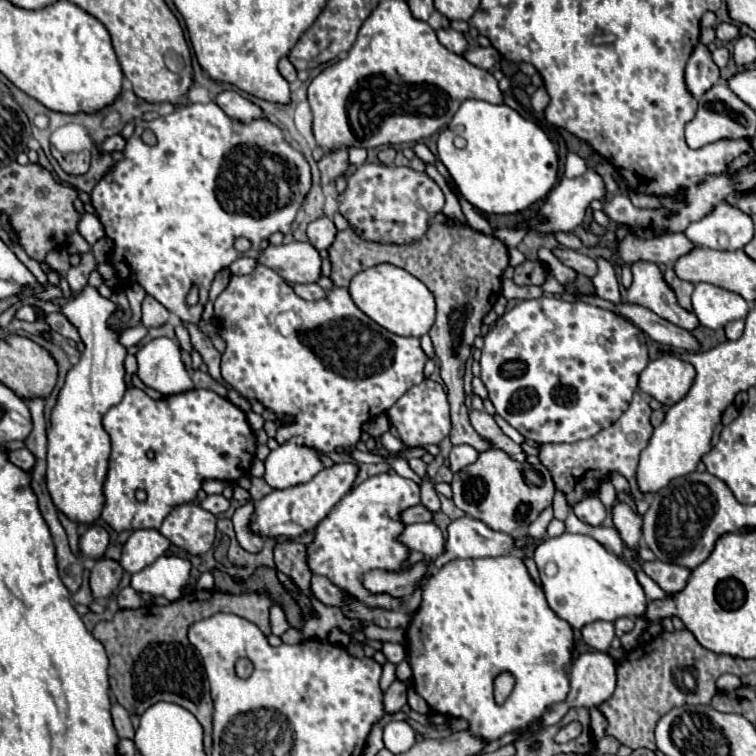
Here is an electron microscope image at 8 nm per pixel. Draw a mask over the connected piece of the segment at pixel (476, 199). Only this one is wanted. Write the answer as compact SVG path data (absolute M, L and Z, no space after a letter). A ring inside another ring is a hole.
M468 99L450 125L440 133L438 159L446 165L458 191L484 213L514 215L544 199L556 183L558 157L548 135L508 105ZM464 137L466 147L456 149L454 139Z

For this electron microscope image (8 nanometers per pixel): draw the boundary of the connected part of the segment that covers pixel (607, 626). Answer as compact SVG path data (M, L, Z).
M588 623L586 627L582 627L582 639L586 645L598 651L608 651L614 639L614 623Z

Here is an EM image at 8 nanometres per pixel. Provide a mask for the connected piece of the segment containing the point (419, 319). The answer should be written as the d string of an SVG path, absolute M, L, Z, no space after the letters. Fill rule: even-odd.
M382 263L366 271L360 271L350 281L348 291L362 313L366 313L372 321L376 321L380 327L384 327L394 335L422 337L434 325L434 313L436 313L434 295L428 291L428 287L420 279L416 279L408 271L394 267L390 263Z

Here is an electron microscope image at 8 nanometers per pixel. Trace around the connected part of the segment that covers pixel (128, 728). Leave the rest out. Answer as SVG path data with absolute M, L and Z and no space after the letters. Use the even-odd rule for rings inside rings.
M112 705L112 721L120 739L134 739L134 727L130 721L128 711L122 705Z

